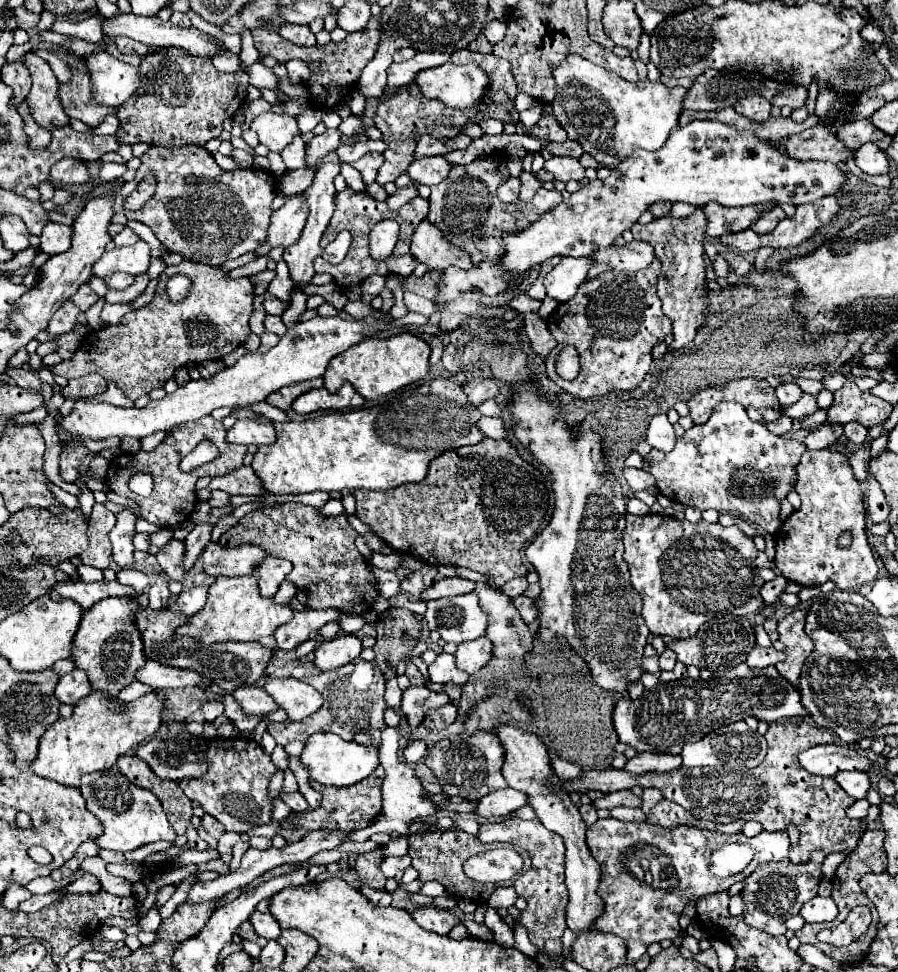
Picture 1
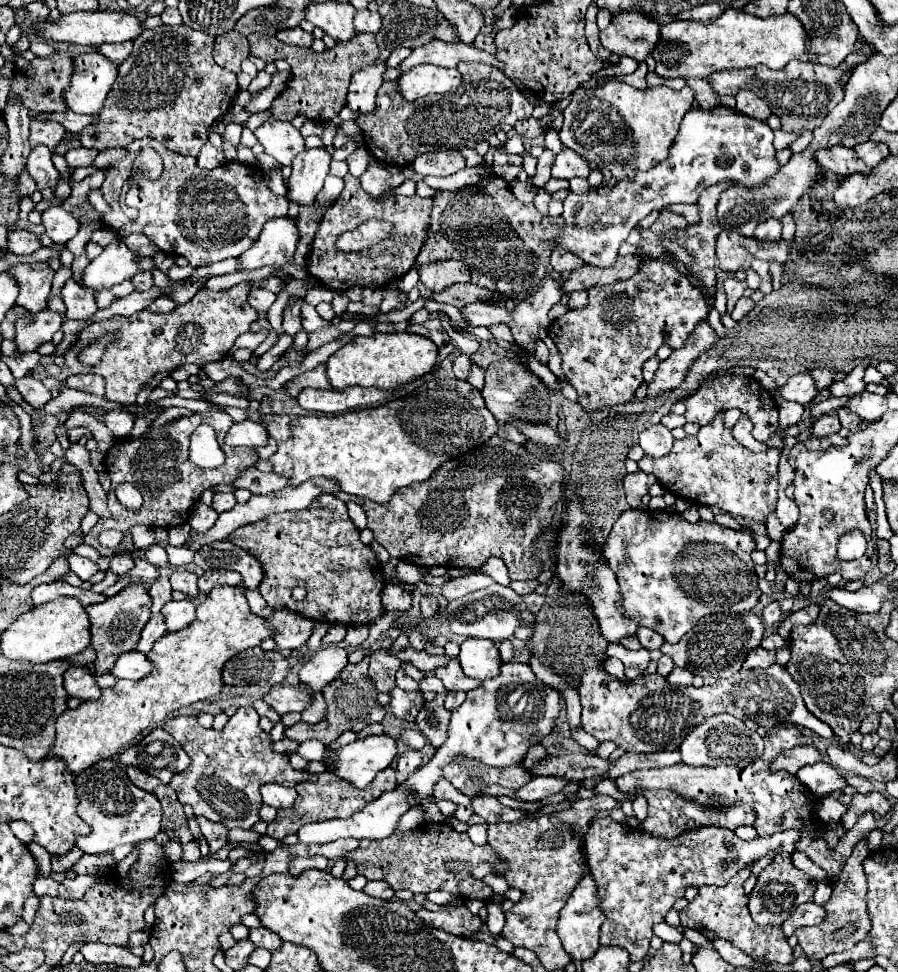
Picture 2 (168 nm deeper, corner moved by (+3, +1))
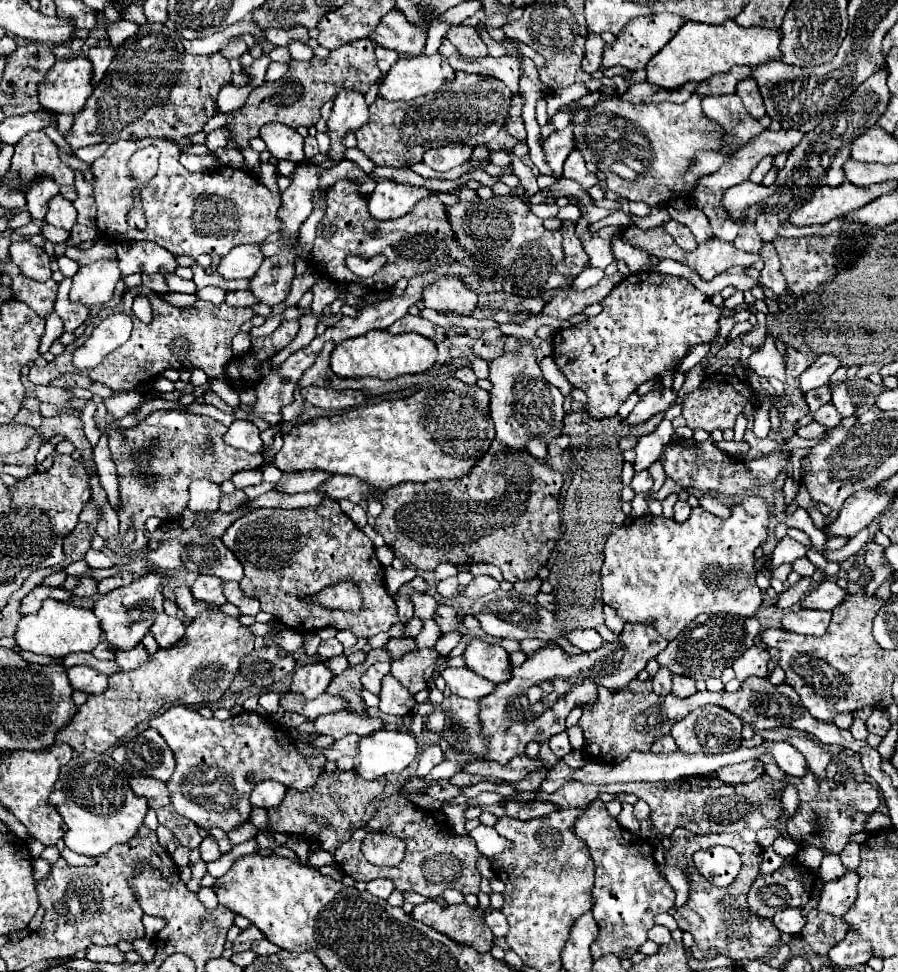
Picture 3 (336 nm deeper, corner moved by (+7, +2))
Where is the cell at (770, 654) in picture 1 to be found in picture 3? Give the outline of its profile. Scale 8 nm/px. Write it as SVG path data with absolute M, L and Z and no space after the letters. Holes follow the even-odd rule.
M749 648L739 660L735 660L733 670L737 674L739 682L745 682L749 676L767 676L767 664L769 664L769 652L765 648Z

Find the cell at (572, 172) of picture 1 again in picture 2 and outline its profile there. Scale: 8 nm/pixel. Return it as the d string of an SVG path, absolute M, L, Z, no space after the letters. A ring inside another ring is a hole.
M563 149L557 157L555 163L551 167L551 175L557 179L573 179L573 177L587 177L589 175L589 163L579 157L575 151L571 149Z

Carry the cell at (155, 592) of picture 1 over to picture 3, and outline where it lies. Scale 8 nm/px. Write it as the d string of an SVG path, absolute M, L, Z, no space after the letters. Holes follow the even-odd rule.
M139 644L137 648L131 648L131 650L121 650L121 652L117 652L117 658L115 658L115 662L119 664L119 668L123 672L139 668L139 664L143 664L145 660L147 660L147 652L145 652L143 644Z

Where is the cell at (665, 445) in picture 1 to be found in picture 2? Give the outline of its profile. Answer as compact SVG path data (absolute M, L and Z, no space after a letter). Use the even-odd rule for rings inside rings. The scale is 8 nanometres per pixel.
M663 423L651 425L651 427L647 427L645 431L639 433L639 445L643 447L645 455L649 455L649 457L667 455L673 447L673 441L675 439L673 439L671 431Z

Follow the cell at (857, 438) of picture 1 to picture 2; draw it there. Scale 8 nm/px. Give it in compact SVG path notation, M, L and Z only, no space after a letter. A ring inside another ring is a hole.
M839 411L839 419L841 419L841 427L845 427L849 431L855 431L859 427L859 423L861 423L859 415L847 413L847 411Z

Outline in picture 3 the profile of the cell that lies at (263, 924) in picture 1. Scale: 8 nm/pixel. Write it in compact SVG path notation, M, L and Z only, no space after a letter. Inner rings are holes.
M267 938L255 942L255 944L251 946L251 950L257 952L257 954L261 954L261 956L269 956L269 954L277 954L277 952L279 952L279 948L277 948L273 942L269 942Z

